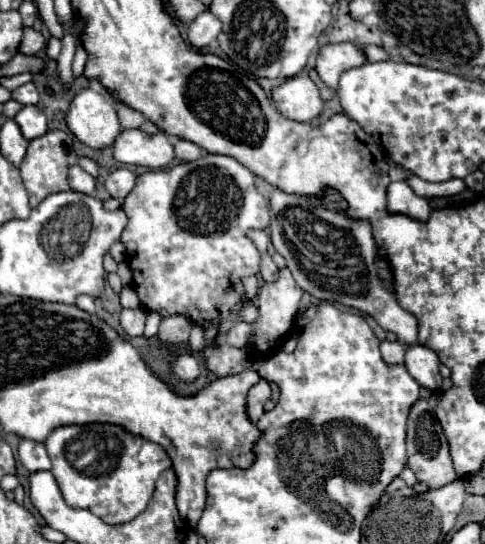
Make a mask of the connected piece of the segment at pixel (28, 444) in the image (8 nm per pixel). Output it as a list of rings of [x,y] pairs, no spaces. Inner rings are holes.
[[[21,440],[19,444],[19,460],[29,472],[41,472],[41,470],[51,470],[51,460],[47,456],[47,450],[41,442],[33,440]]]

